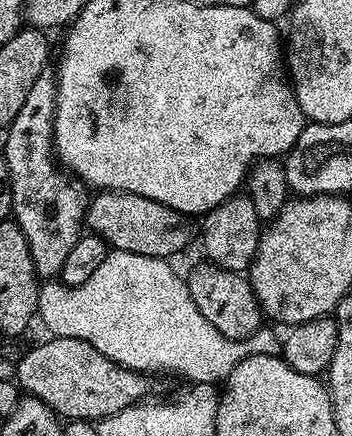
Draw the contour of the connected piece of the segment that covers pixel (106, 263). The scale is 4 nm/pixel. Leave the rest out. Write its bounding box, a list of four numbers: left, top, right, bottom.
[38,249,283,383]

